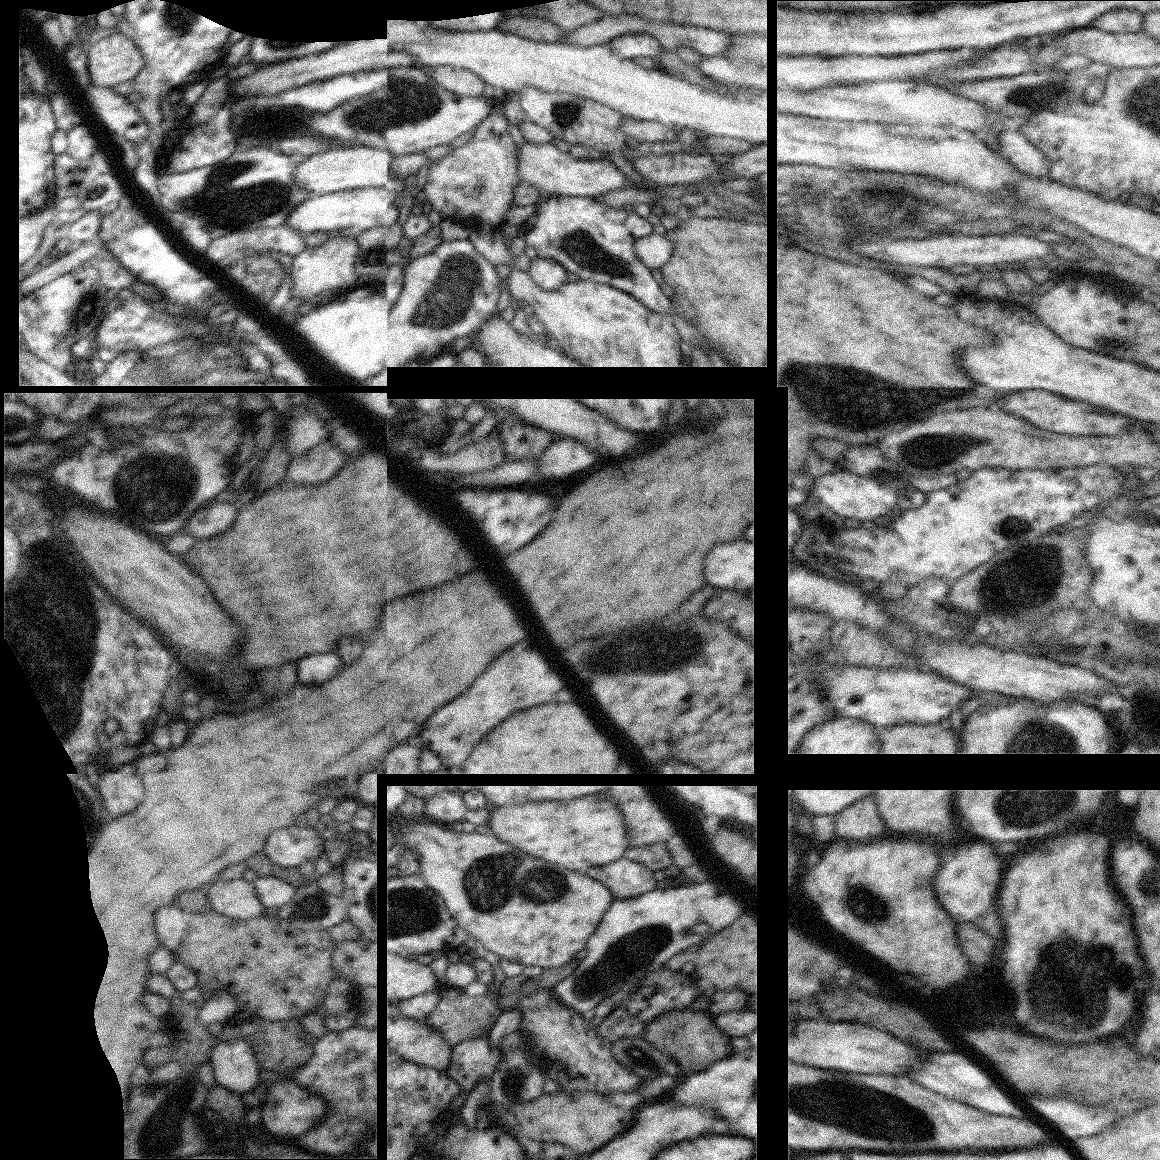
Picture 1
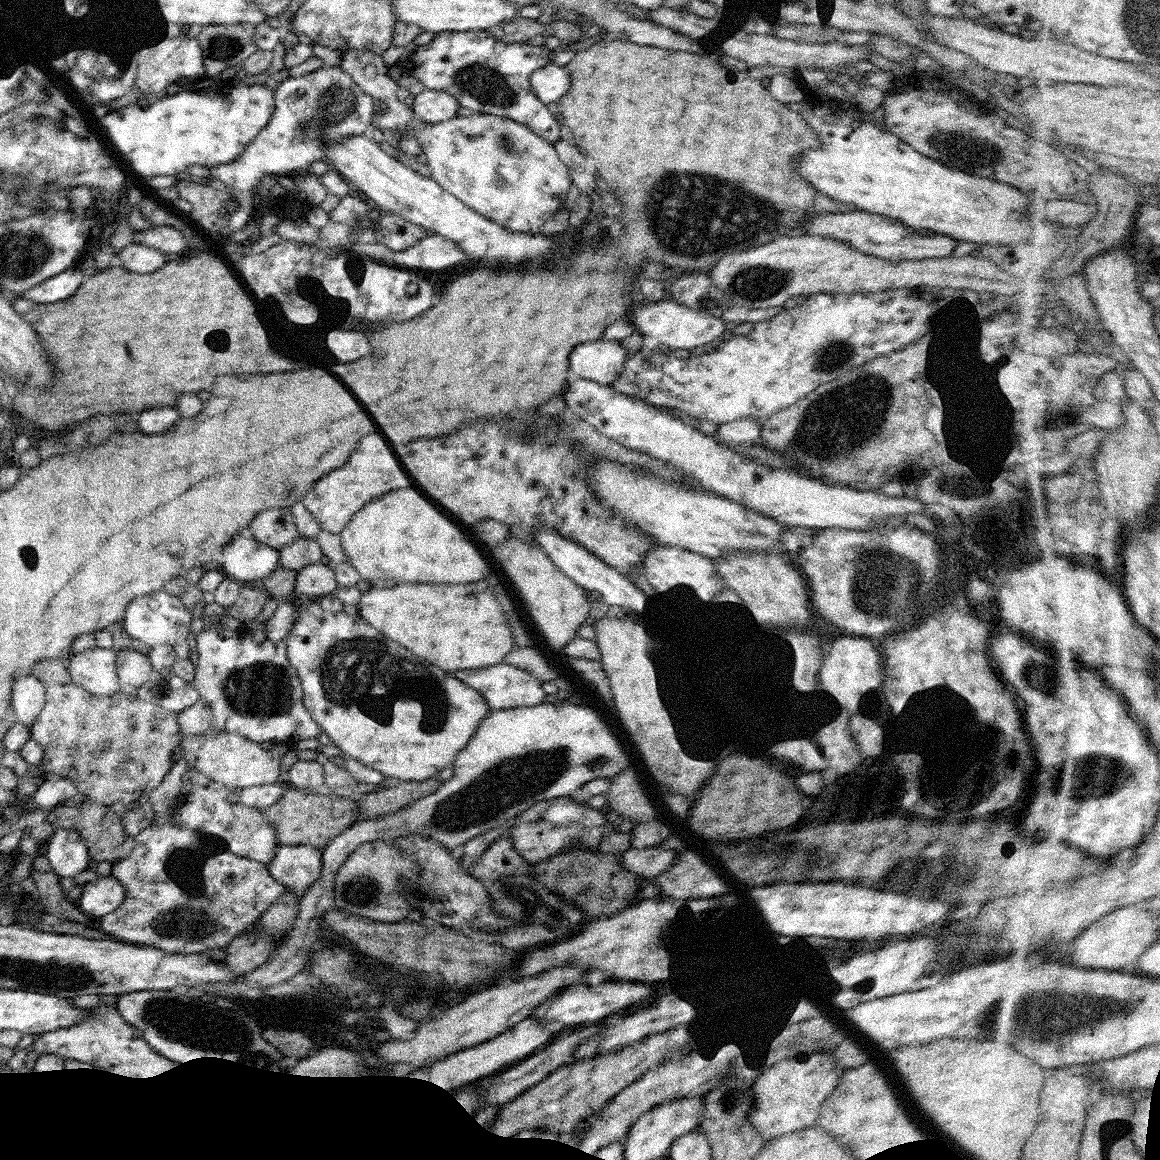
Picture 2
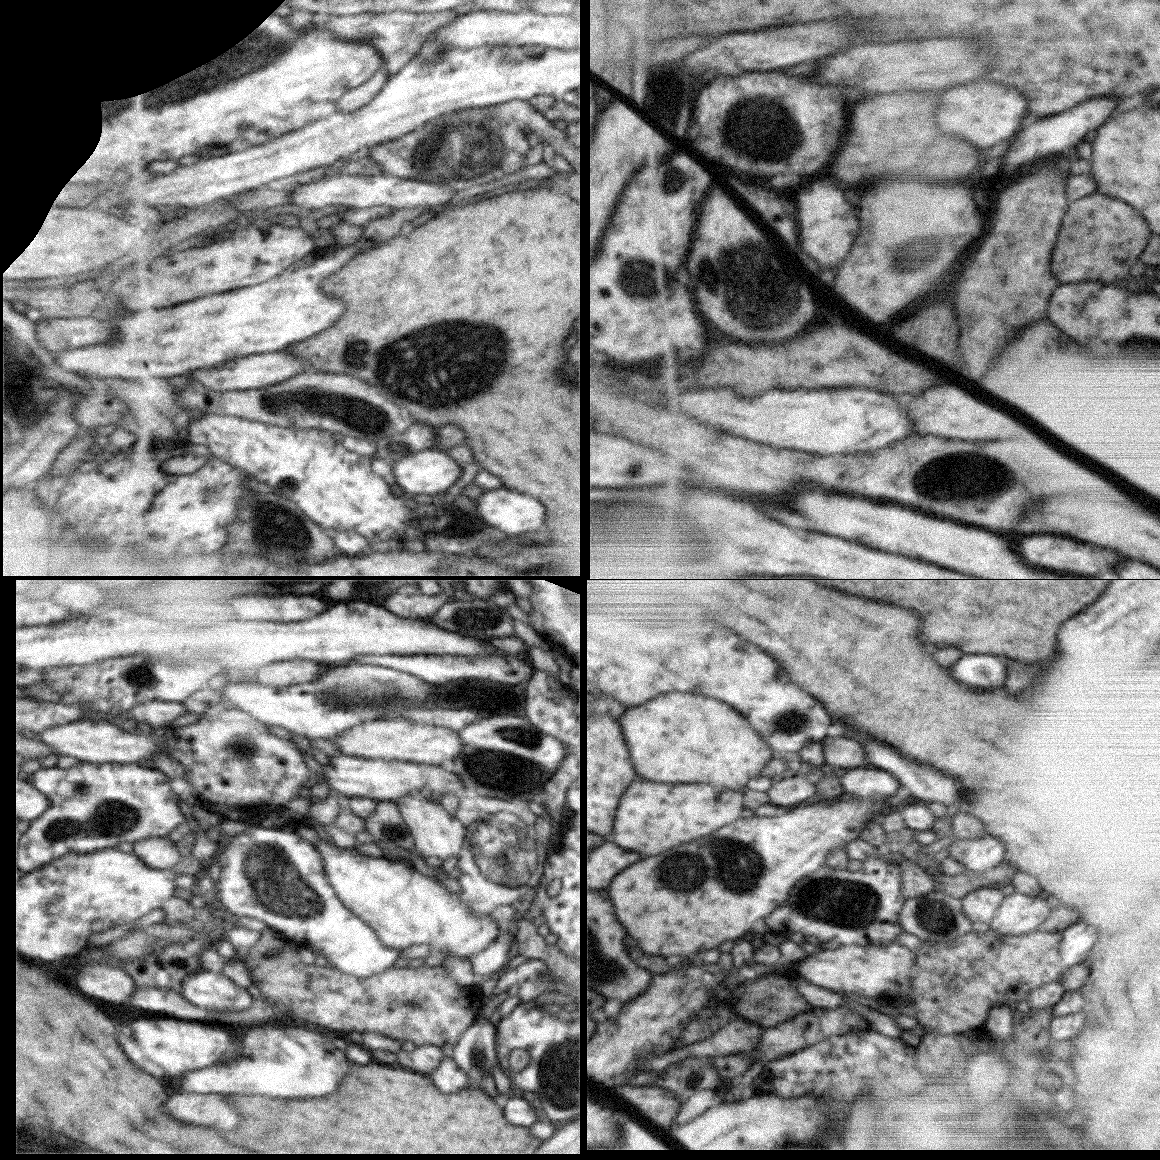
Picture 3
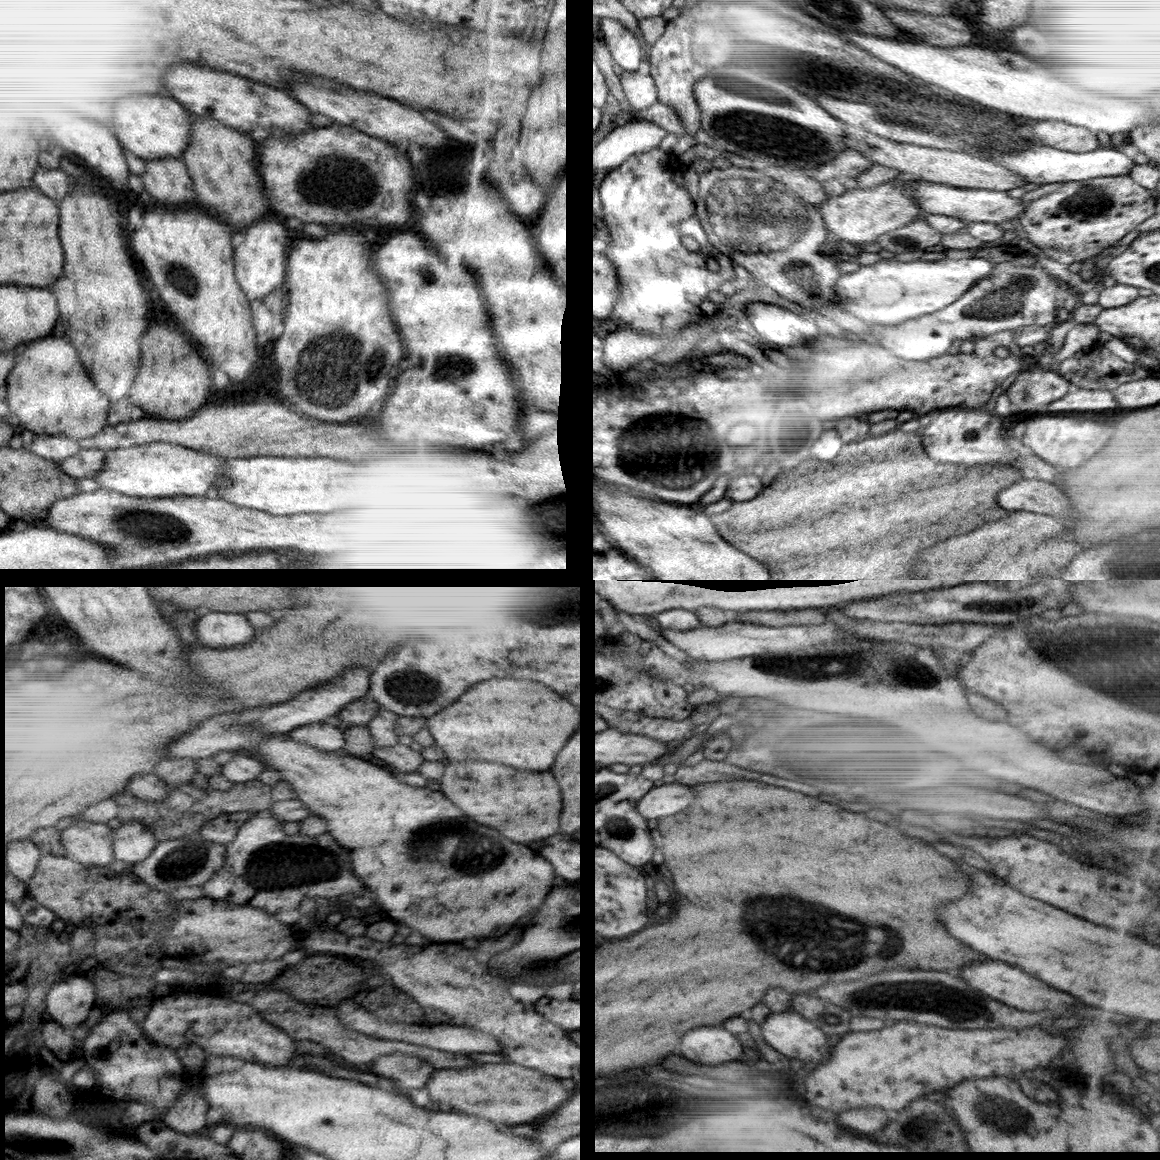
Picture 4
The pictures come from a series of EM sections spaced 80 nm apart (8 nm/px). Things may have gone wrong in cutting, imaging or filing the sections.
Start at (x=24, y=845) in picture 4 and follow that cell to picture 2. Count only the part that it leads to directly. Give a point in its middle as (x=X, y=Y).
(x=30, y=697)

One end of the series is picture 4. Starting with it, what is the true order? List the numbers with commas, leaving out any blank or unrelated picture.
4, 3, 1, 2

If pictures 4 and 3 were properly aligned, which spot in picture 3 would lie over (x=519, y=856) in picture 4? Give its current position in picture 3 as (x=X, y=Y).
(x=646, y=871)

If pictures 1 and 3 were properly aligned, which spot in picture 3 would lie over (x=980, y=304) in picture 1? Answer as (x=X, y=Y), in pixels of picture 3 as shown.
(x=360, y=246)

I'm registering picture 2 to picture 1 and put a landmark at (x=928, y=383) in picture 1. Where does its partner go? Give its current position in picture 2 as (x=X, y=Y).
(x=787, y=192)

